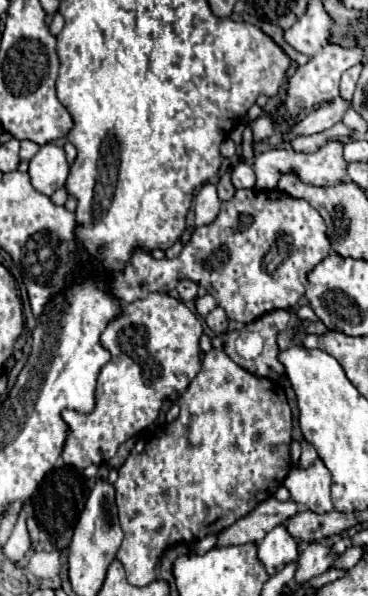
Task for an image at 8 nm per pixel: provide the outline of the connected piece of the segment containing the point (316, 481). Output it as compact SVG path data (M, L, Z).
M316 458L308 468L292 468L284 480L284 486L290 490L290 498L296 504L302 504L316 514L326 514L332 510L330 472L320 458Z

